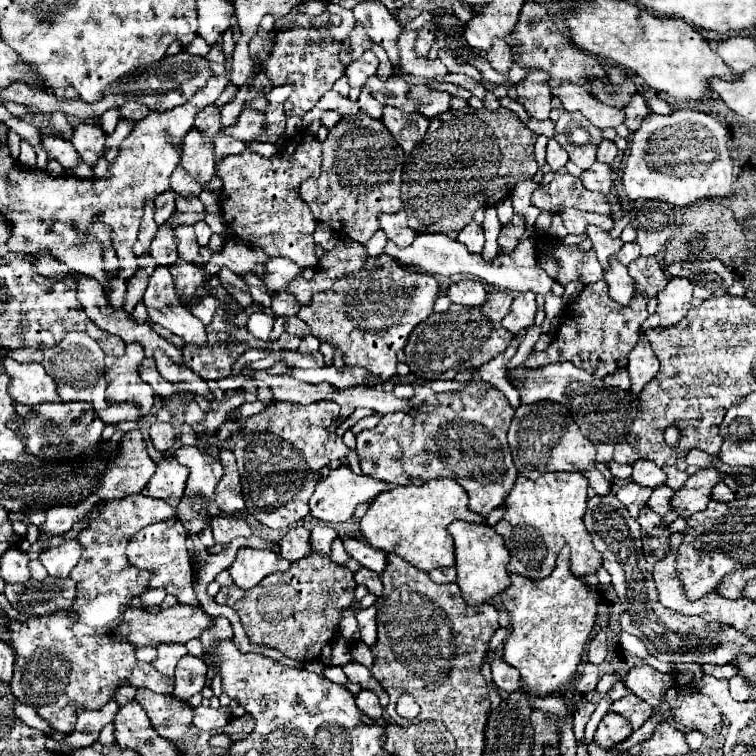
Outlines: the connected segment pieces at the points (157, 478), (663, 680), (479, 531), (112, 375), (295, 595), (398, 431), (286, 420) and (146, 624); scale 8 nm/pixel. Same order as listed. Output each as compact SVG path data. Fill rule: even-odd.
M174 456L168 460L160 460L154 476L150 478L150 482L146 484L142 494L150 496L150 498L160 498L160 500L168 502L172 508L176 508L182 498L186 478L188 478L186 468L182 468L182 464L178 464L178 460L174 460Z
M638 664L634 666L626 676L624 676L624 686L640 696L644 702L648 702L652 708L660 706L664 702L664 692L672 686L676 686L676 680L670 674L662 674L654 670L648 664Z
M456 520L448 526L448 532L452 534L454 548L456 548L456 570L458 570L456 584L460 586L466 604L478 606L482 602L488 602L492 596L504 592L512 584L510 574L506 570L508 550L502 542L502 536L496 534L492 526Z
M128 344L124 356L106 356L106 400L138 404L142 416L148 416L154 404L154 392L138 376L138 364L144 358L140 344Z
M312 552L310 556L294 562L286 572L274 572L274 574L266 576L262 580L262 584L258 584L256 588L250 588L248 592L234 586L234 584L220 588L220 592L216 594L214 600L218 604L230 606L240 616L242 626L244 626L252 644L266 644L266 646L280 650L282 654L286 654L292 660L312 662L312 660L320 658L322 646L332 642L332 638L336 636L340 614L350 604L354 604L354 588L356 588L354 574L348 566L338 566L330 558Z
M470 384L460 392L440 394L436 406L420 404L418 416L386 414L372 430L356 436L362 472L390 484L428 482L432 478L456 480L470 498L470 510L488 516L498 508L518 470L510 456L506 432L514 414L496 414L496 400L490 400L488 384Z
M278 402L256 416L240 416L238 432L228 440L214 440L218 430L208 432L204 422L194 424L198 436L198 448L204 448L210 456L218 458L220 450L230 450L236 454L238 472L242 478L242 492L248 512L264 526L282 530L310 514L308 500L314 492L320 472L332 460L348 456L348 446L340 436L330 434L328 428L338 422L340 406L336 402L312 402L308 406Z
M176 604L168 610L160 610L158 614L150 614L146 610L138 608L128 608L124 614L124 622L120 624L116 638L130 640L134 646L148 646L148 644L186 644L194 638L200 638L200 634L214 624L212 616L208 616L202 608L198 606L186 606L186 604Z

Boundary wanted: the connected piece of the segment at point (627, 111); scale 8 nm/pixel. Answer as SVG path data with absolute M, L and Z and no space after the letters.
M636 94L626 106L624 106L624 124L630 132L636 132L640 128L640 122L648 116L648 106L642 94Z

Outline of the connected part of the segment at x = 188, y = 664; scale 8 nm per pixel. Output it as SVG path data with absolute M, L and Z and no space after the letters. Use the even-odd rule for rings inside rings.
M184 656L180 662L178 662L178 668L176 668L176 686L174 686L174 696L178 700L188 700L190 696L198 694L204 686L206 686L206 664L204 660L200 658L194 658L194 656Z

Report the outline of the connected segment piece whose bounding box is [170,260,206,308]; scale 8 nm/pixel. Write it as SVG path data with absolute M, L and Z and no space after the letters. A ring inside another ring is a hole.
M178 260L174 266L170 266L170 274L174 278L176 284L176 292L180 298L192 298L192 302L188 304L188 308L192 308L194 304L198 304L200 300L194 298L194 292L206 284L204 278L204 270L200 266L194 266L190 262L182 262Z

